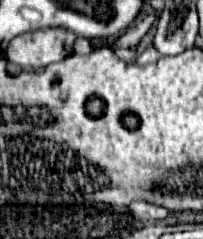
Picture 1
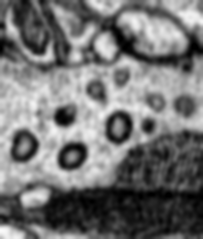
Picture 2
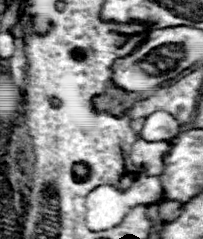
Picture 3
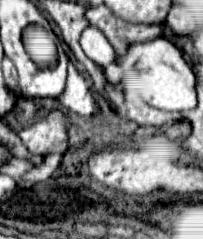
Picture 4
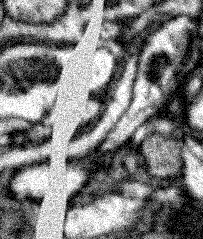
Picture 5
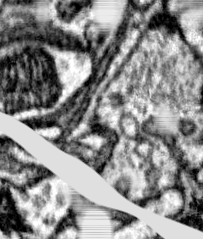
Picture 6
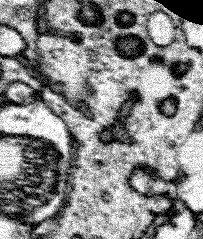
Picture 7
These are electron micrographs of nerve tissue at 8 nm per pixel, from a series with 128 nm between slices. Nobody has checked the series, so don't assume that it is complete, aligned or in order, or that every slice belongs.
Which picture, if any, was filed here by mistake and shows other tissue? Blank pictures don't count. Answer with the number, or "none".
none

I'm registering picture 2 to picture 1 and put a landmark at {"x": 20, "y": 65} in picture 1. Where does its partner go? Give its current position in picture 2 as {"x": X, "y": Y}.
{"x": 176, "y": 61}

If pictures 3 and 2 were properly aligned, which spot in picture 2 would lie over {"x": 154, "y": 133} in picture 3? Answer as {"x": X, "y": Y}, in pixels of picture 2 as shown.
{"x": 112, "y": 51}

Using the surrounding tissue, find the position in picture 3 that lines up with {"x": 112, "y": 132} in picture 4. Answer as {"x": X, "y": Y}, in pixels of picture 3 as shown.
{"x": 66, "y": 142}

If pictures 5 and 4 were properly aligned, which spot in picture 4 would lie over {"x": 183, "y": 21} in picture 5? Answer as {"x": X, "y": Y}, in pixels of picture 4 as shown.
{"x": 19, "y": 6}

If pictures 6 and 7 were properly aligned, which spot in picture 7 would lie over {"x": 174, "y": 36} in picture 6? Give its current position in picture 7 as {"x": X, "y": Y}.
{"x": 52, "y": 13}

